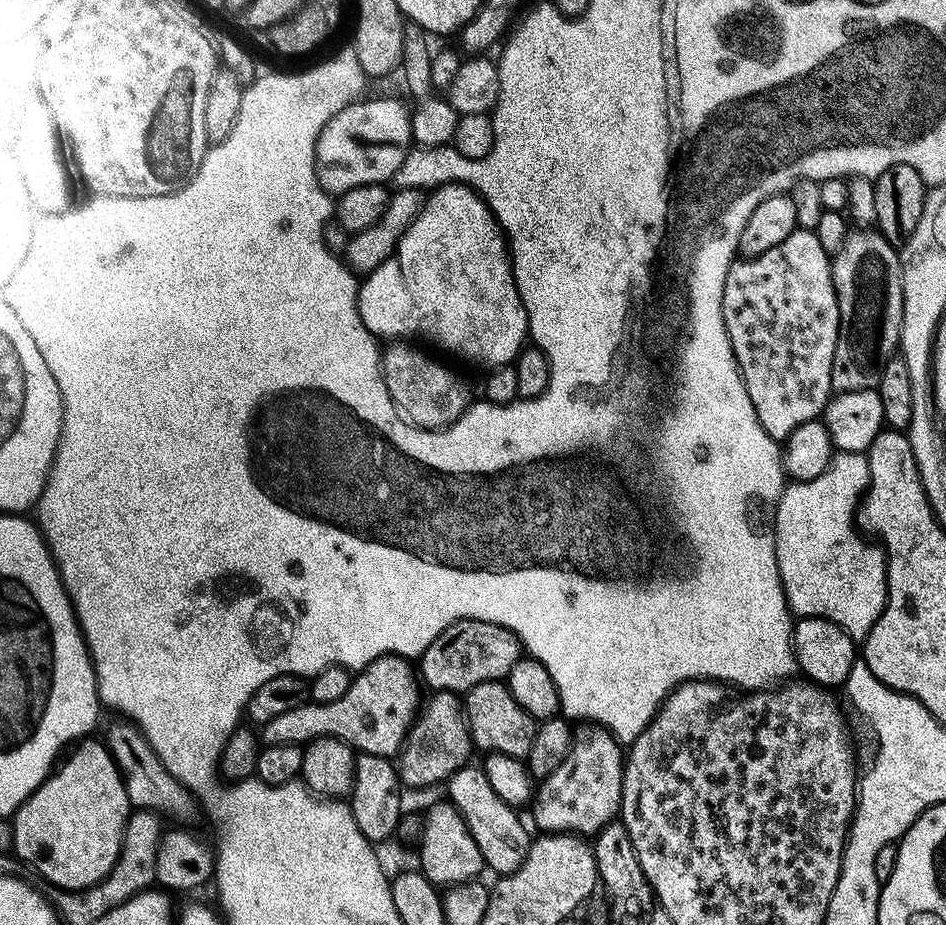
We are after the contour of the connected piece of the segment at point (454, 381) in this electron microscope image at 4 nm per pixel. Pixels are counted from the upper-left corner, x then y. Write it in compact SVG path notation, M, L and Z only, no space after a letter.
M392 342L383 349L382 371L386 390L401 416L418 428L447 428L468 409L468 384L452 368L411 348L408 342Z

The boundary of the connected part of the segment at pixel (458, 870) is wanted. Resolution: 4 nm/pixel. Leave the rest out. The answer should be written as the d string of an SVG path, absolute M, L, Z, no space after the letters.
M443 803L436 804L429 812L423 813L424 829L418 845L420 851L418 868L435 886L465 884L467 880L477 879L481 875L480 871L485 871L482 850L478 850L478 842L474 842L462 814L458 814L452 803Z

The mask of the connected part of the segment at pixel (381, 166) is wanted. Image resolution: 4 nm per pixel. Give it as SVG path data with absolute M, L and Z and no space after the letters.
M360 98L348 105L340 113L336 113L327 124L317 141L316 163L318 165L321 184L327 191L339 194L354 186L367 184L387 185L395 177L396 171L404 166L412 139L412 113L409 105L400 100L366 100Z

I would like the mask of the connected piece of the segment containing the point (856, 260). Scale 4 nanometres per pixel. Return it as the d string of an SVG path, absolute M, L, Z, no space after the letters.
M879 230L849 231L840 252L831 257L832 281L838 298L838 342L832 363L832 391L853 392L876 388L882 378L882 370L890 358L897 355L900 348L900 335L904 325L904 283L900 252Z

